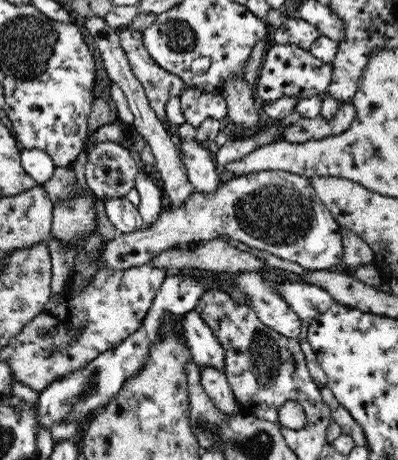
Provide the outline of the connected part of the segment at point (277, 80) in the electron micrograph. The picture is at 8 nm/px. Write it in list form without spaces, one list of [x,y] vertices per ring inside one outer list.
[[[270,44],[264,54],[259,82],[254,95],[259,103],[276,101],[282,98],[304,99],[321,96],[332,82],[332,66],[322,63],[310,51],[290,45]]]

